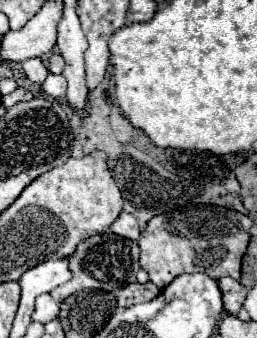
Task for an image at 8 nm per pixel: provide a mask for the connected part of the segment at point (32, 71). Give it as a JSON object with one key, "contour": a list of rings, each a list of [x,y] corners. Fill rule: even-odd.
{"contour":[[[29,58],[21,66],[23,66],[23,72],[27,74],[27,78],[31,82],[37,82],[37,84],[41,84],[45,80],[45,76],[49,74],[47,68],[45,68],[45,64],[39,58]]]}

